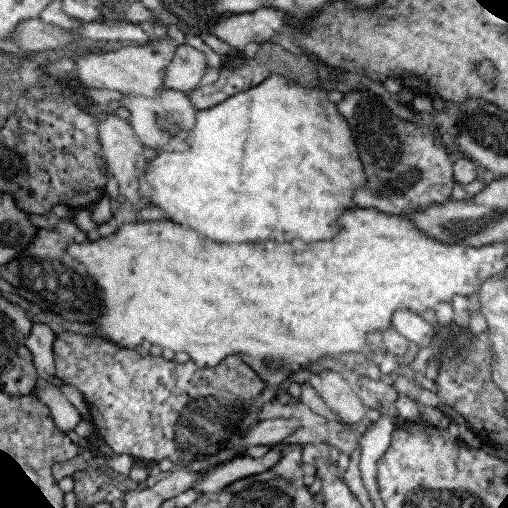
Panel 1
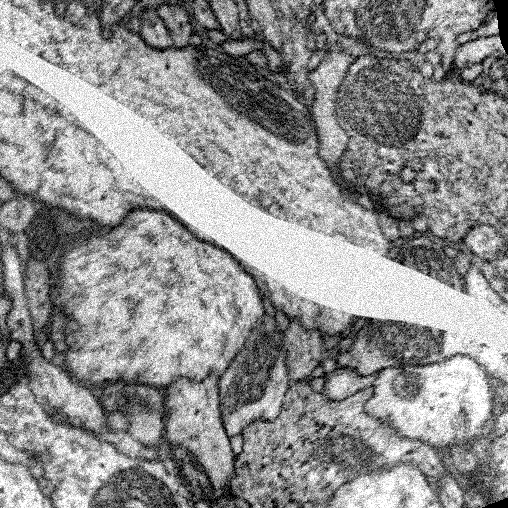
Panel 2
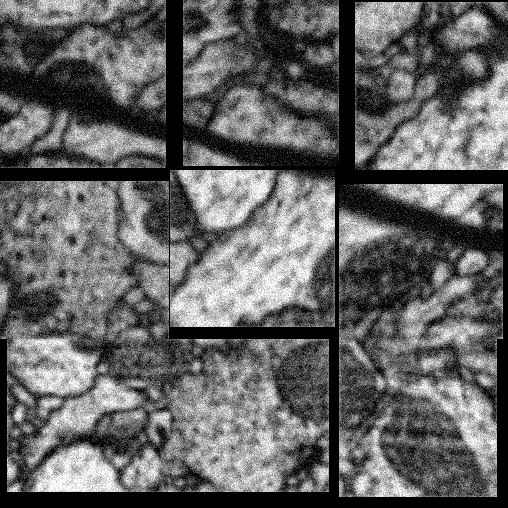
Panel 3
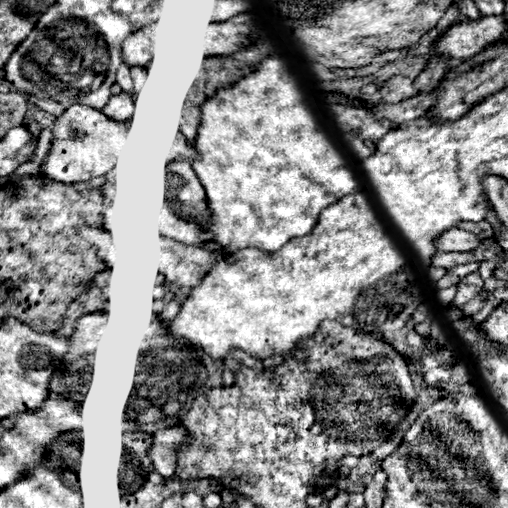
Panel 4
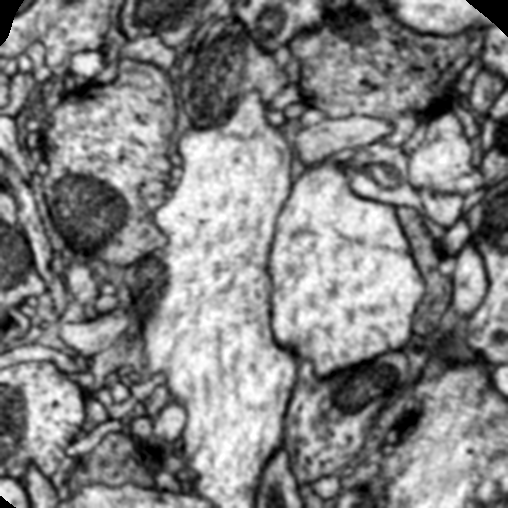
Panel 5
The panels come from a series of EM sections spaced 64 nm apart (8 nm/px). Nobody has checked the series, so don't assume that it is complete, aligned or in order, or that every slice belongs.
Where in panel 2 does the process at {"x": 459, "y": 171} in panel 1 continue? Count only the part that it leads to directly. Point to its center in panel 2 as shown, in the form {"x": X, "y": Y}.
{"x": 16, "y": 213}

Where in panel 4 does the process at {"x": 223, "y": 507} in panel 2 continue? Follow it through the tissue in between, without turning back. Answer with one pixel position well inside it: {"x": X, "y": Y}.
{"x": 2, "y": 160}

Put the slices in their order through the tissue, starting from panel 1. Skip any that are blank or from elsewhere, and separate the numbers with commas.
1, 5, 4, 3, 2

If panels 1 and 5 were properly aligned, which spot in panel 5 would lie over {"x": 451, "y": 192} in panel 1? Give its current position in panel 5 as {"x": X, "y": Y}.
{"x": 308, "y": 474}

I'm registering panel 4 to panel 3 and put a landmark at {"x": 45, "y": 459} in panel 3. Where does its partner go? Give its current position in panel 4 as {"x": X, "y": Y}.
{"x": 2, "y": 483}

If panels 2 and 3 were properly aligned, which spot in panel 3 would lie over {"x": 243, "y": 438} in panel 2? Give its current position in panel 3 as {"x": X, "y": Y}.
{"x": 118, "y": 194}

